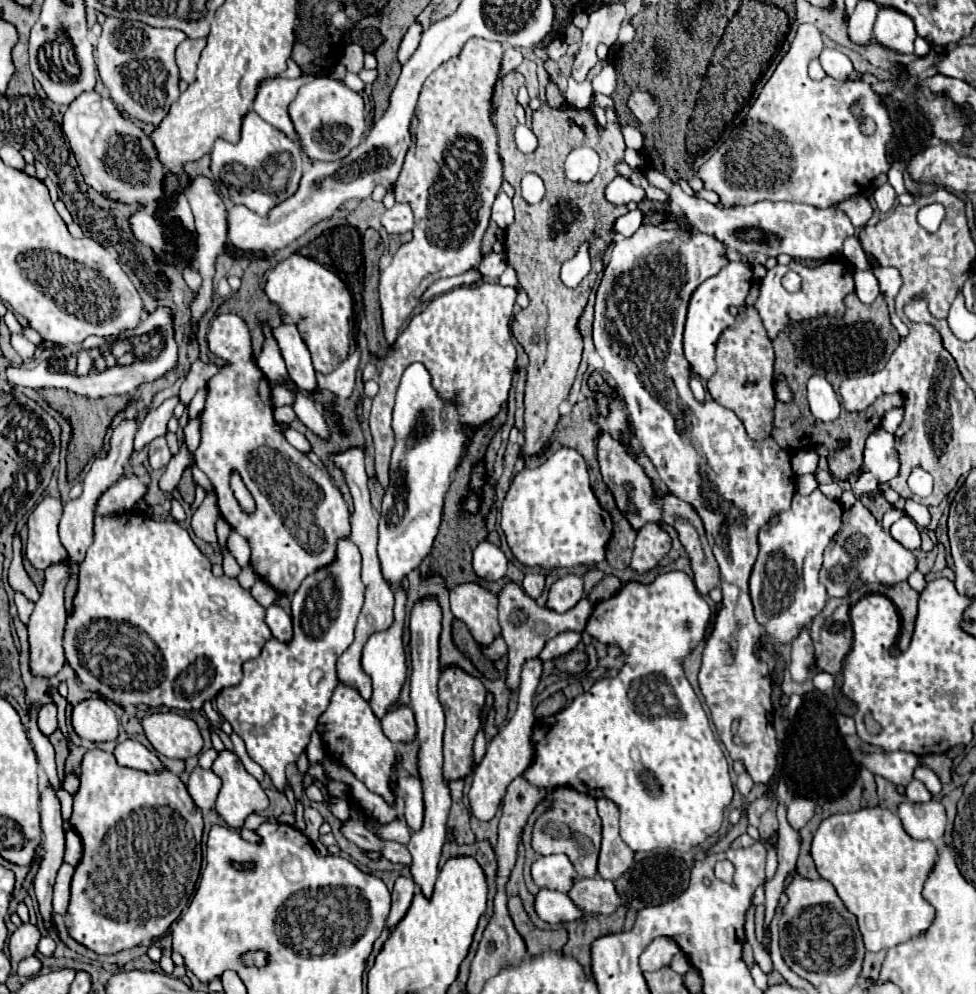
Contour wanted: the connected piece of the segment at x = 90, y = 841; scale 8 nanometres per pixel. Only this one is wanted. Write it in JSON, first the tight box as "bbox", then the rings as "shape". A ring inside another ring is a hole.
{"bbox":[64,748,202,954],"shape":[[[100,748],[88,750],[82,758],[80,788],[74,796],[70,828],[82,840],[82,860],[74,870],[70,904],[64,914],[68,934],[96,954],[116,954],[160,938],[180,916],[194,894],[200,874],[202,812],[192,802],[186,786],[170,770],[146,774],[122,768],[114,754]]]}

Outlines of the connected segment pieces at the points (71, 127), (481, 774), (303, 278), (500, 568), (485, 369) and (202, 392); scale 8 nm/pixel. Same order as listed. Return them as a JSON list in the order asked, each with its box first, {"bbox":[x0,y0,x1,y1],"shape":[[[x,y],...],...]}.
[{"bbox":[62,92,164,206],"shape":[[[84,92],[80,94],[66,110],[64,114],[64,122],[62,122],[62,130],[70,142],[70,148],[74,152],[74,158],[86,178],[86,184],[92,186],[94,190],[106,194],[112,200],[122,200],[122,202],[148,202],[152,206],[156,206],[158,198],[162,196],[162,180],[164,180],[164,166],[158,162],[156,152],[152,148],[152,142],[148,140],[148,136],[130,120],[124,120],[114,102],[110,98],[102,98],[96,92]]]},{"bbox":[468,658,542,820],"shape":[[[538,658],[536,660],[528,660],[524,664],[524,668],[522,668],[522,682],[520,682],[520,690],[518,690],[518,696],[520,696],[518,698],[518,710],[510,718],[510,722],[490,740],[484,760],[480,762],[478,770],[474,770],[474,780],[472,780],[472,788],[470,788],[468,796],[470,796],[470,810],[474,812],[474,816],[478,820],[494,818],[508,784],[516,776],[520,776],[526,770],[526,766],[532,762],[534,750],[532,750],[530,736],[532,736],[532,726],[536,722],[534,708],[532,708],[532,698],[534,698],[540,674],[542,674],[542,662]]]},{"bbox":[264,254,352,374],"shape":[[[292,254],[268,272],[264,292],[268,300],[280,308],[282,324],[294,324],[298,328],[312,354],[316,372],[330,374],[348,358],[352,296],[334,272],[312,258]]]},{"bbox":[474,542,508,582],"shape":[[[480,542],[474,550],[474,572],[478,574],[478,578],[488,580],[488,582],[496,582],[506,574],[508,568],[508,560],[502,554],[502,550],[490,542]]]},{"bbox":[370,282,516,488],"shape":[[[488,282],[470,288],[454,288],[430,300],[388,350],[380,368],[380,392],[372,400],[370,412],[370,430],[376,448],[376,478],[382,488],[388,488],[390,484],[390,454],[396,444],[396,436],[392,432],[396,392],[404,370],[410,364],[422,362],[428,368],[432,388],[436,388],[442,400],[458,408],[460,424],[464,426],[478,430],[506,404],[516,368],[516,348],[508,326],[516,296],[516,288]]]},{"bbox":[188,388,206,418],"shape":[[[200,388],[200,390],[196,392],[196,396],[192,398],[190,406],[188,406],[188,414],[190,414],[190,418],[194,418],[196,414],[200,414],[200,410],[204,408],[204,402],[206,402],[206,388]]]}]

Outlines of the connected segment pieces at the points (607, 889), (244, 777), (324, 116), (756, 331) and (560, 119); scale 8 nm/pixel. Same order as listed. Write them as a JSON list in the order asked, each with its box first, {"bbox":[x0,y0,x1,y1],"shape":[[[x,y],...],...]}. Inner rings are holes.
[{"bbox":[568,876,622,914],"shape":[[[600,876],[596,878],[580,878],[574,888],[568,892],[568,896],[578,904],[584,912],[594,914],[612,914],[618,906],[622,906],[622,898],[614,888],[612,880],[604,880]]]},{"bbox":[212,750,268,828],"shape":[[[222,750],[218,754],[218,758],[212,764],[212,772],[216,772],[216,776],[222,780],[222,788],[216,800],[216,812],[224,818],[224,822],[232,828],[242,828],[246,816],[254,814],[254,812],[264,812],[268,808],[268,796],[264,794],[262,786],[258,784],[258,780],[254,776],[250,776],[244,768],[244,764],[240,762],[240,758],[230,752],[230,750]]]},{"bbox":[288,78,366,162],"shape":[[[316,78],[304,84],[288,106],[288,114],[298,134],[298,144],[310,160],[334,162],[348,156],[348,152],[362,142],[366,130],[364,100],[332,78]]]},{"bbox":[708,306,774,440],"shape":[[[754,306],[744,308],[736,316],[736,324],[726,328],[720,334],[716,344],[716,374],[708,380],[710,396],[736,412],[742,420],[748,436],[752,440],[764,440],[772,432],[774,420],[774,390],[772,390],[772,376],[774,376],[774,350],[772,342],[766,338],[766,330]]]},{"bbox":[494,72,628,458],"shape":[[[518,72],[504,76],[494,124],[498,130],[500,156],[504,160],[504,180],[516,188],[516,218],[506,228],[504,242],[506,260],[516,270],[520,286],[530,298],[530,306],[520,310],[512,322],[512,334],[524,346],[530,358],[524,398],[524,444],[520,448],[520,456],[528,458],[542,452],[544,444],[552,436],[560,418],[558,406],[568,398],[568,392],[574,384],[582,356],[582,336],[576,330],[576,322],[588,302],[598,270],[602,270],[602,254],[610,238],[614,236],[614,220],[618,216],[624,216],[628,208],[612,206],[604,198],[606,184],[616,176],[614,166],[624,158],[624,140],[620,126],[616,124],[616,114],[608,112],[608,128],[604,130],[596,124],[596,118],[590,110],[576,110],[570,106],[550,108],[548,104],[544,104],[533,114],[532,119],[532,130],[538,136],[540,146],[534,154],[522,154],[514,146],[514,128],[518,124],[514,116],[516,94],[522,84],[524,76]],[[578,146],[596,148],[596,152],[600,154],[600,172],[592,182],[580,184],[580,190],[574,190],[574,184],[564,176],[564,160],[570,150]],[[528,172],[538,174],[546,186],[546,194],[538,204],[528,204],[520,194],[520,180]],[[584,242],[590,244],[592,270],[576,288],[566,288],[560,280],[560,266],[566,260],[574,258],[580,244]]]}]

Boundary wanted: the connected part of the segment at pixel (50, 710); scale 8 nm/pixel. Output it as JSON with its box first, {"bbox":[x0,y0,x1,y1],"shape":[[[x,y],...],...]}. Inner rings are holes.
{"bbox":[38,704,58,736],"shape":[[[54,704],[42,706],[42,710],[38,714],[38,728],[40,728],[40,732],[44,736],[50,736],[58,728],[58,722],[56,722],[56,706]]]}

